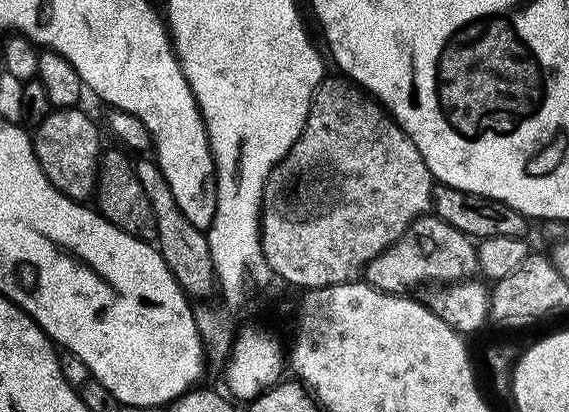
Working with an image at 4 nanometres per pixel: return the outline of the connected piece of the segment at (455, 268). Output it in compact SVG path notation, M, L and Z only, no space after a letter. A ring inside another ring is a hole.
M427 214L416 218L404 230L404 234L388 250L368 262L364 273L365 283L381 292L406 294L409 288L421 284L449 286L459 280L469 280L478 272L478 246L471 237L465 236L456 226L448 226L440 217Z

